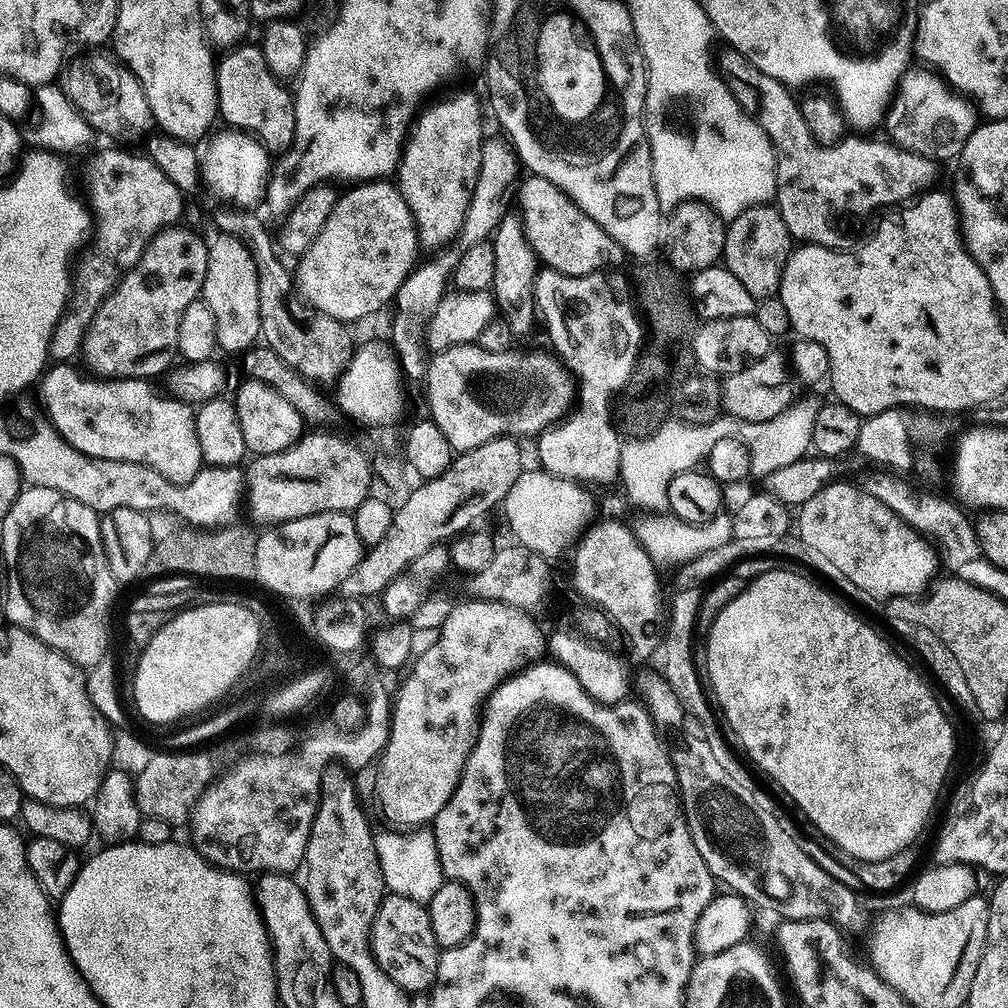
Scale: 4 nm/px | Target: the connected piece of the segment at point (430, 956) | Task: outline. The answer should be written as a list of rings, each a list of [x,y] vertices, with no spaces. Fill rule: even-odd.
[[[385,895],[372,923],[372,956],[399,988],[409,994],[427,993],[436,983],[442,951],[434,938],[427,907],[410,898]]]

